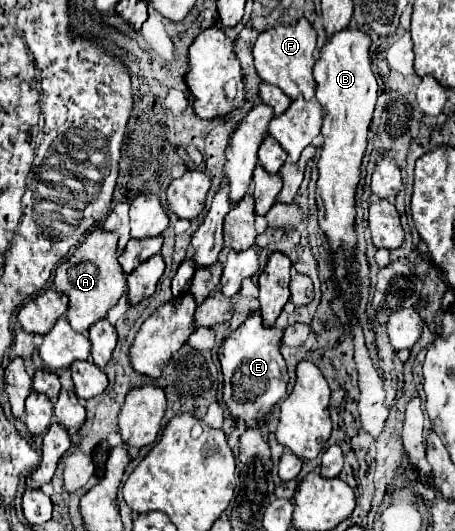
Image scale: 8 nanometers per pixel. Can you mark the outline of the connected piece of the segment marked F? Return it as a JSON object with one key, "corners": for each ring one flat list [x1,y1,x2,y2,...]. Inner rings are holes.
{"corners":[[298,20,294,26,274,26,264,32,260,32,258,40,254,42,254,66,258,76,268,82,278,86,280,90,286,92,292,100,302,94,304,100,314,98,314,76,312,76,312,66,314,66,314,50,316,50,316,32,308,24,308,20]]}

